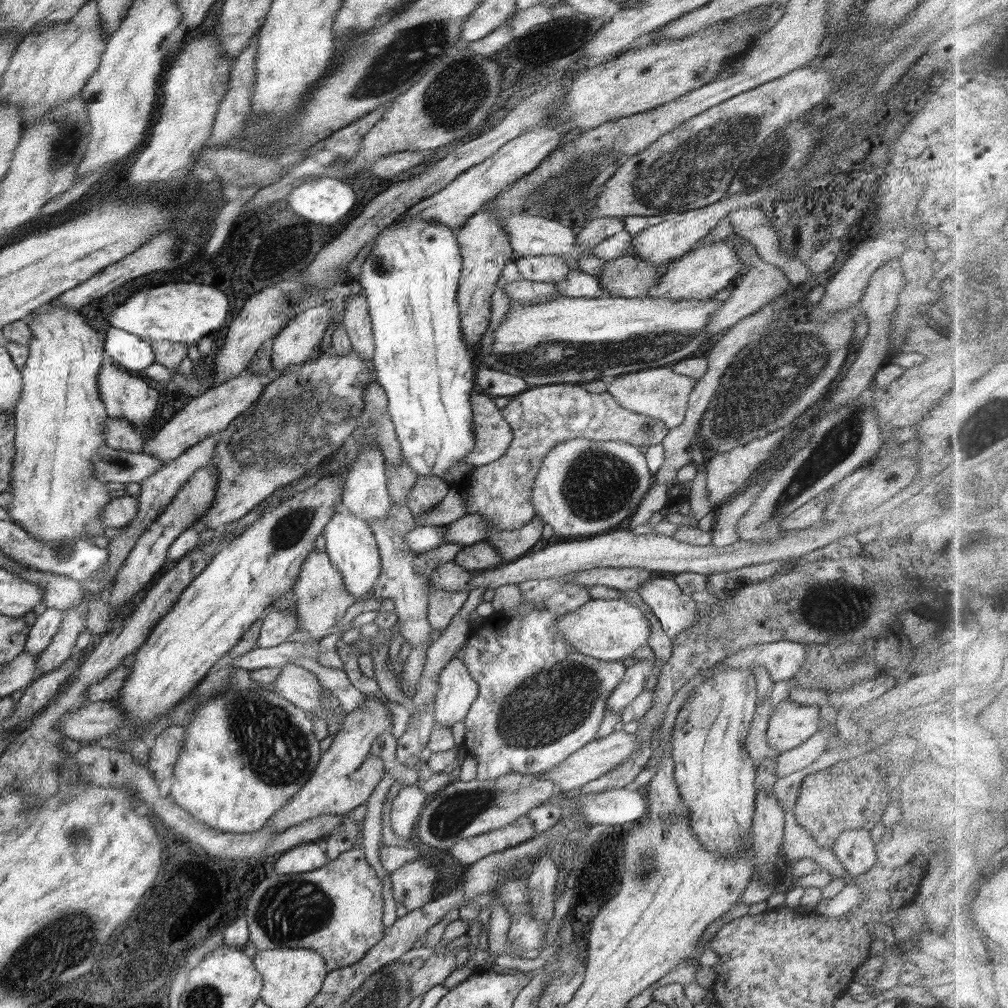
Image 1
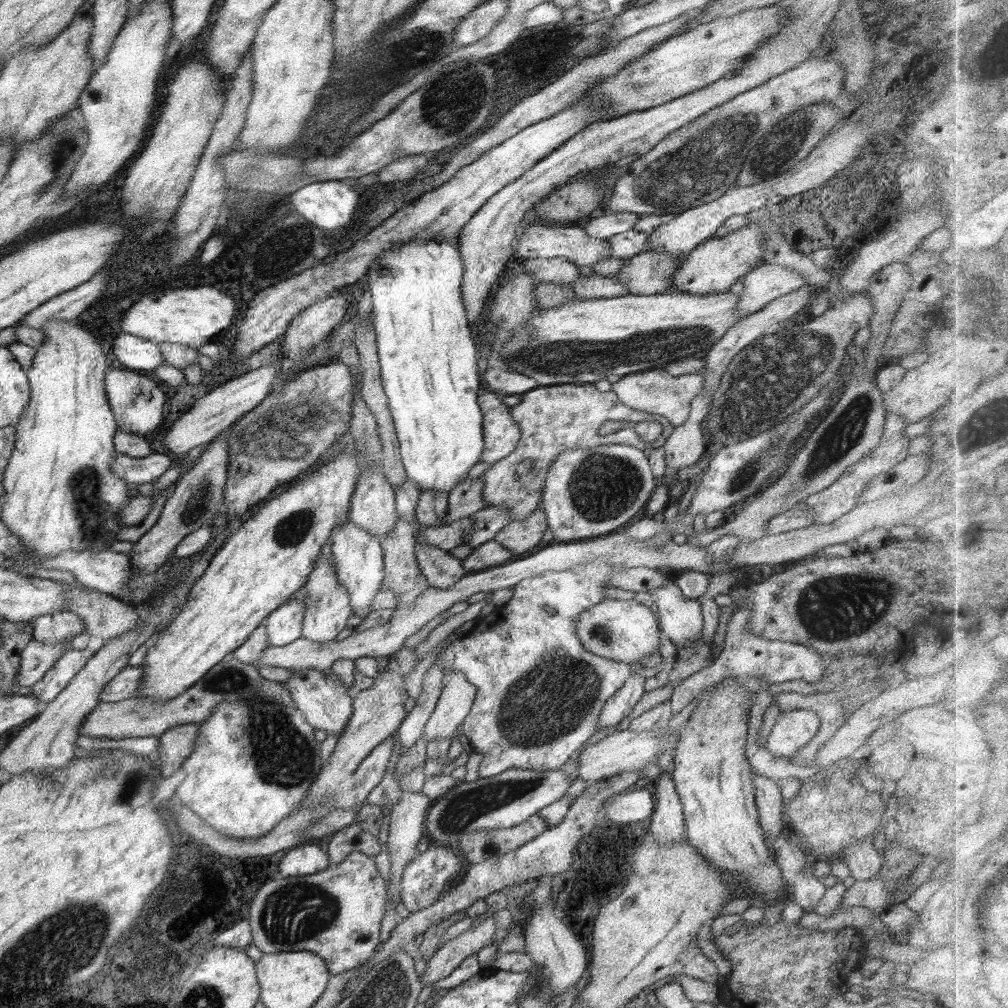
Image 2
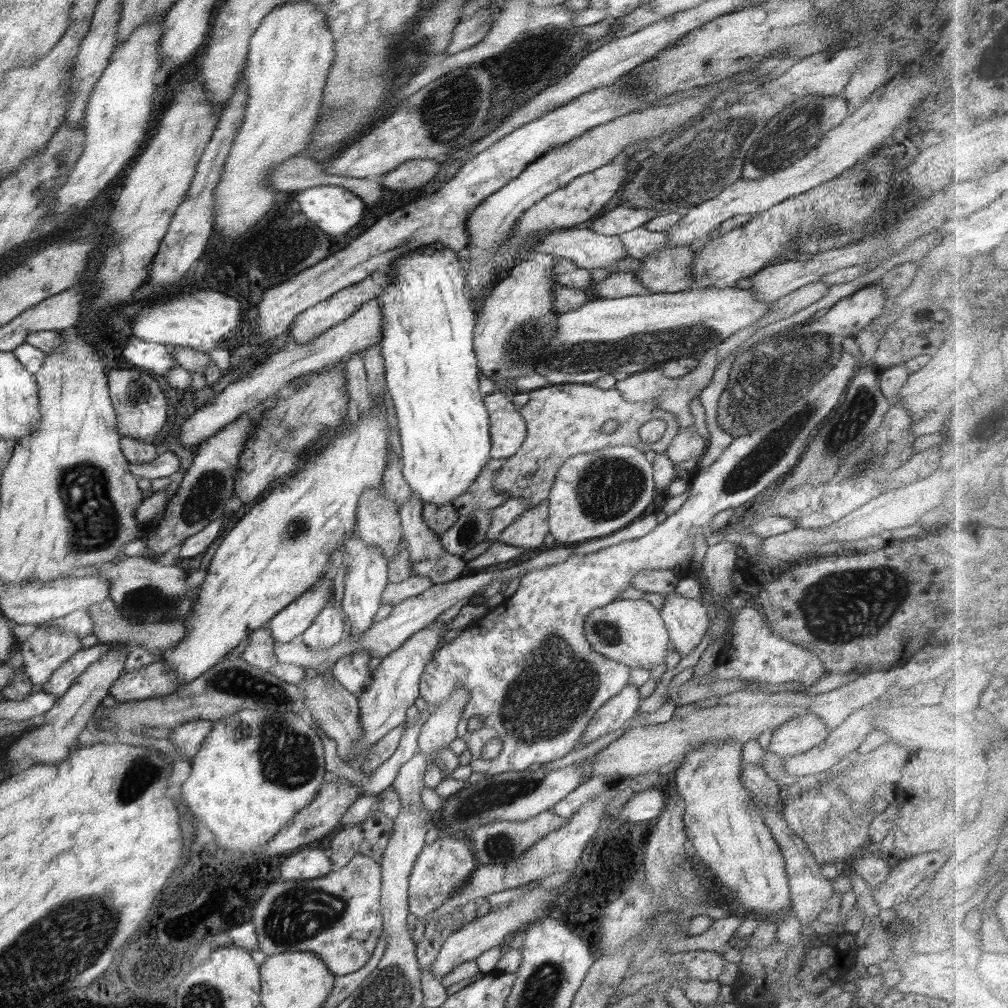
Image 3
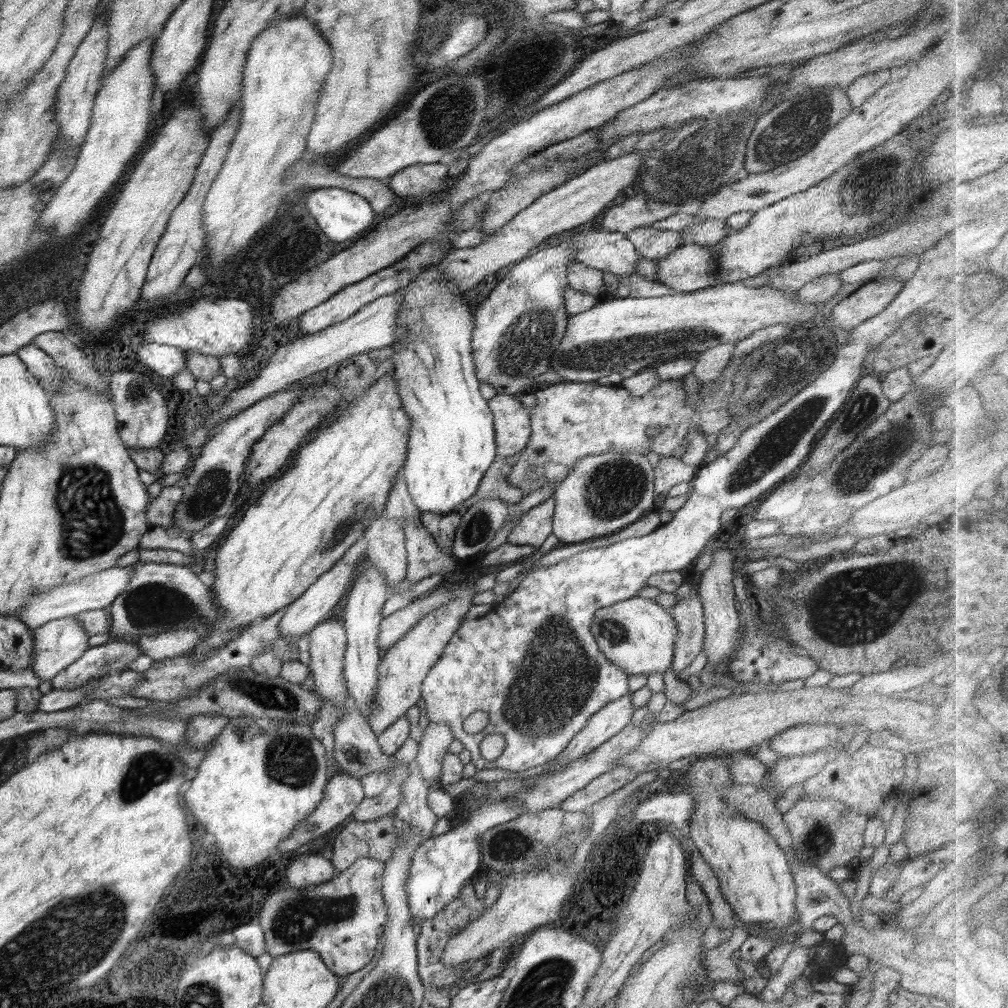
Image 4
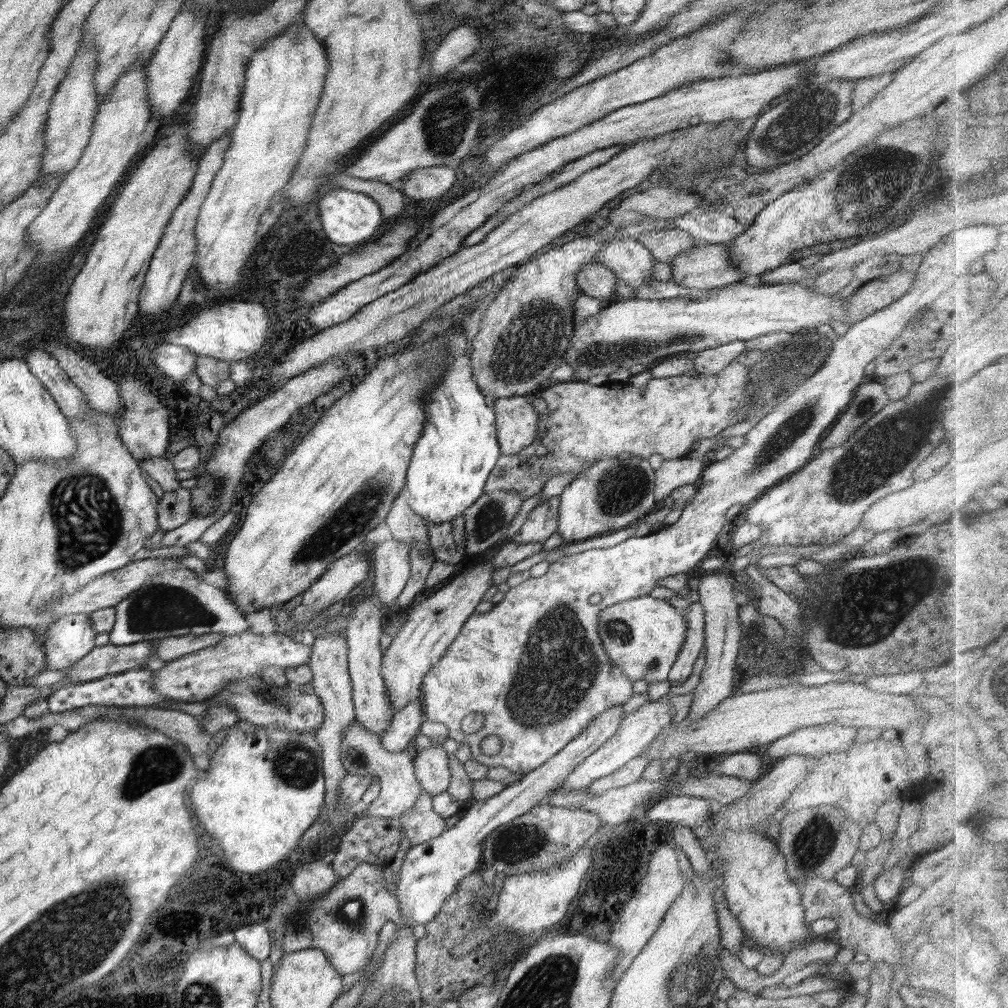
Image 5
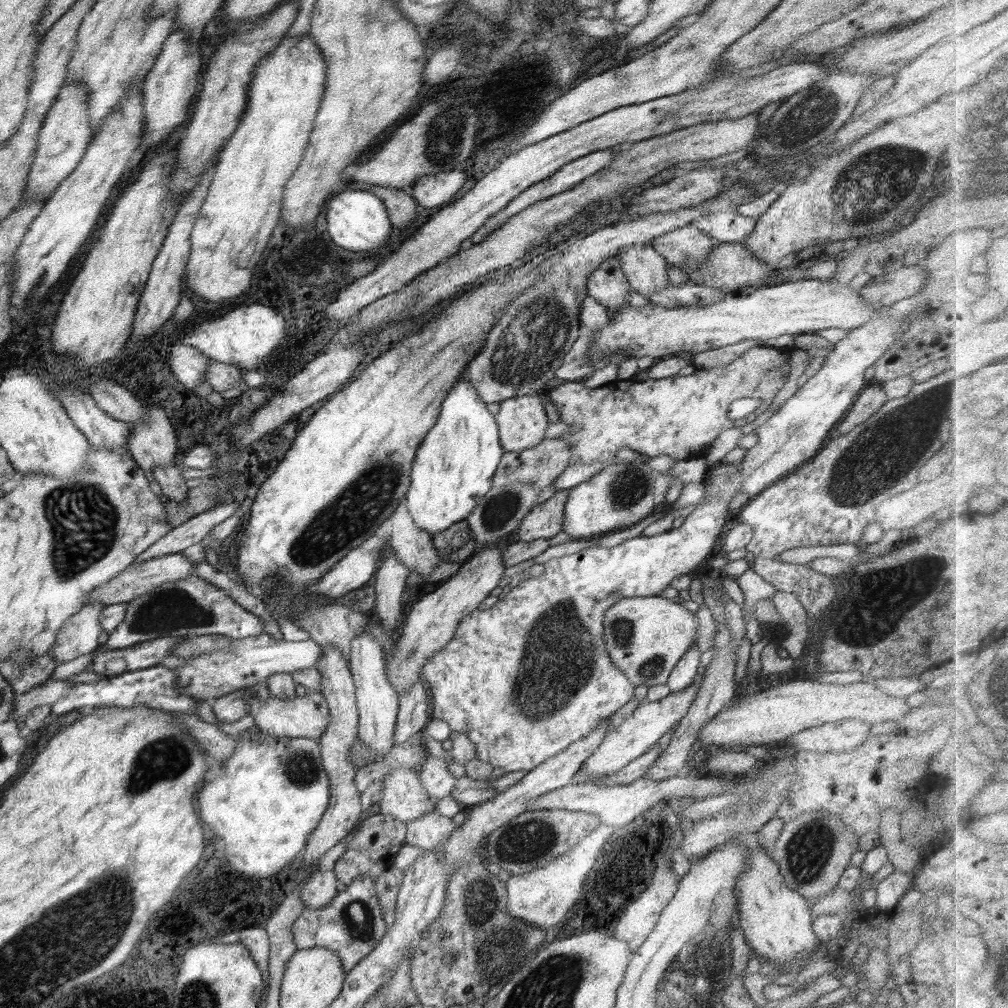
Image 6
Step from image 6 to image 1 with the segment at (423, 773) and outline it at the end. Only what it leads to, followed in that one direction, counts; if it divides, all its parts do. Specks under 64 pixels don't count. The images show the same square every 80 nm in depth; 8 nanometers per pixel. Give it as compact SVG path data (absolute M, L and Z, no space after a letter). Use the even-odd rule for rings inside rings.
M457 654L443 666L437 682L433 726L452 727L468 715L479 693L479 686Z

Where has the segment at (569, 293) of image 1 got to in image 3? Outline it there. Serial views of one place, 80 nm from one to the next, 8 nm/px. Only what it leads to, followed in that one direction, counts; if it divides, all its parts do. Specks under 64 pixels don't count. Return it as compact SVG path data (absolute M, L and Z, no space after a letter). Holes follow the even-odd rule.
M614 271L601 282L594 281L587 292L591 298L624 298L625 296L650 293L633 275L624 271Z

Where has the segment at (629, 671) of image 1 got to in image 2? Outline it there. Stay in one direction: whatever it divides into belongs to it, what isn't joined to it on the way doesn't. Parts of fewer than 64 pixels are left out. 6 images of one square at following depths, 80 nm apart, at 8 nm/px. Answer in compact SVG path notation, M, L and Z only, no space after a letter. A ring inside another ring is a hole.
M632 673L624 686L617 690L604 704L598 718L597 731L603 727L615 730L618 724L628 720L631 710L645 693L646 677Z

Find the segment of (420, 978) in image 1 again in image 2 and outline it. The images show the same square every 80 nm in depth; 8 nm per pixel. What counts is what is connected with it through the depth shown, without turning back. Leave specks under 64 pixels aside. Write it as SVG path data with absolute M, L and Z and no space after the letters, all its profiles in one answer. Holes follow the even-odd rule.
M495 916L486 918L476 928L470 928L438 949L426 963L426 974L420 976L423 987L430 987L450 976L466 958L478 954L484 946L494 945L499 930L498 921Z

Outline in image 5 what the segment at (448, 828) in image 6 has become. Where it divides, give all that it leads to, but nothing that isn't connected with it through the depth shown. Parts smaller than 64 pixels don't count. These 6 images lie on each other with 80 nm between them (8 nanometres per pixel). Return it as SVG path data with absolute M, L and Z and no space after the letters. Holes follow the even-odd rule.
M422 789L411 809L402 813L399 821L413 847L431 841L446 831L445 819L434 812L432 795Z

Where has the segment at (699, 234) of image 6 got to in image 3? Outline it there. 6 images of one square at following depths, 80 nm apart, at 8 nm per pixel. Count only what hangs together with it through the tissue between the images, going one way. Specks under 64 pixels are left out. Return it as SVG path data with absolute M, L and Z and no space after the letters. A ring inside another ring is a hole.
M636 227L624 234L618 235L630 258L643 259L651 252L659 251L668 245L665 232L648 230L646 227Z

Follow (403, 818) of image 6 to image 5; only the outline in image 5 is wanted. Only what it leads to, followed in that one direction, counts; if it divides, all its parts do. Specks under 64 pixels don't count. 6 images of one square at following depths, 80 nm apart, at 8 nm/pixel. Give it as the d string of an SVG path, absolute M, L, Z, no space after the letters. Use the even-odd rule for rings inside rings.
M358 720L345 728L340 749L340 760L350 775L374 774L381 784L379 795L365 809L360 809L361 816L378 816L399 819L402 813L409 811L420 796L421 786L415 775L413 757L406 752L390 753L383 747L380 737L364 728Z

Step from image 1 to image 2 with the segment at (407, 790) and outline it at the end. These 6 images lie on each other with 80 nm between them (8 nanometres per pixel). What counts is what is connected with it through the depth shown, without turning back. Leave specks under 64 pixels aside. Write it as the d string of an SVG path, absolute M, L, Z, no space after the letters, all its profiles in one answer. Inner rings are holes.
M403 791L398 799L398 802L391 808L390 813L390 825L389 825L389 837L388 837L388 851L389 861L391 862L391 875L392 875L392 886L390 894L392 895L392 902L396 902L397 905L401 902L399 895L399 886L403 870L405 866L416 856L416 845L420 842L422 835L424 836L425 826L424 819L431 805L432 800L428 799L422 792L409 792Z

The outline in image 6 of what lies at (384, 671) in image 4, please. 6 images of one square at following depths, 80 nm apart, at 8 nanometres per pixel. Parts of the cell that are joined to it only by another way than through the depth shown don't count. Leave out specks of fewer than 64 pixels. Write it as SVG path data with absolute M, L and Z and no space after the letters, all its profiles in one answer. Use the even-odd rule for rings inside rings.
M493 544L479 548L445 584L418 596L410 612L404 615L400 634L391 646L391 655L385 660L387 681L399 695L394 744L402 744L408 737L421 732L431 719L431 696L421 678L425 662L454 638L460 621L490 596L490 592L500 584L506 569L502 549Z

